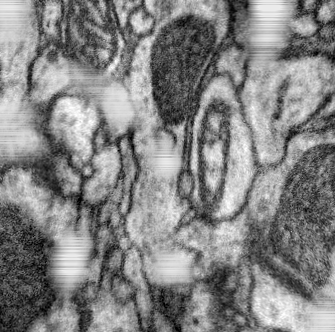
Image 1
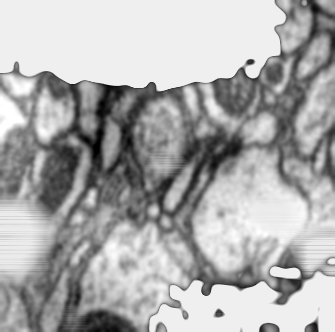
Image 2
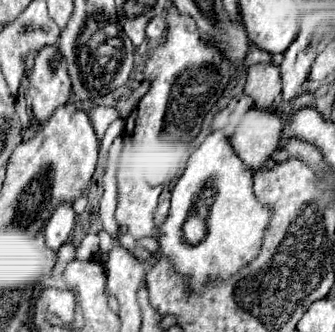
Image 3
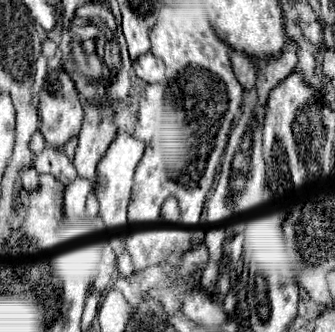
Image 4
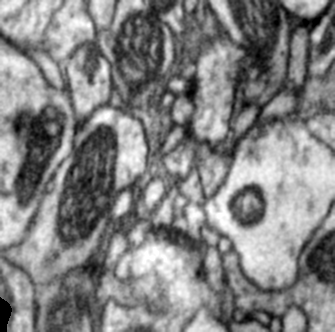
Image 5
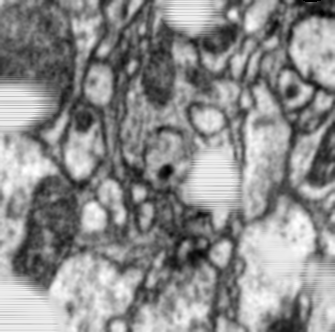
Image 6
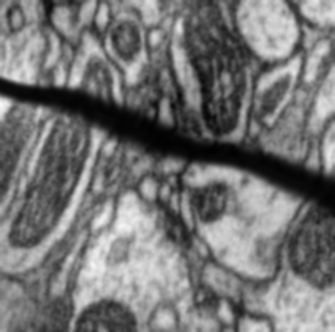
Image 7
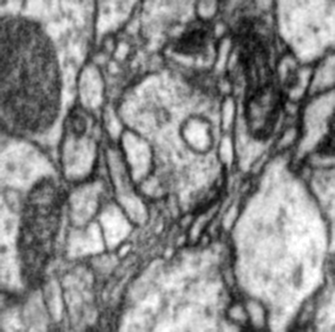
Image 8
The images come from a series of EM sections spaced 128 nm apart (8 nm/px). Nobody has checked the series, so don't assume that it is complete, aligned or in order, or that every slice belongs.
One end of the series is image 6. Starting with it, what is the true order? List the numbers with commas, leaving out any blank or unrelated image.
6, 8, 2, 7, 5, 3, 1, 4

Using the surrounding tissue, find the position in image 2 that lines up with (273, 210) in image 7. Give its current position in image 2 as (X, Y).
(261, 243)

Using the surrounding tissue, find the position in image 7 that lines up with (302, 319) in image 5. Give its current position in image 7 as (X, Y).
(261, 322)

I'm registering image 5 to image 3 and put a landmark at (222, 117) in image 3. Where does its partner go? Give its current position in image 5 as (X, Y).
(263, 87)

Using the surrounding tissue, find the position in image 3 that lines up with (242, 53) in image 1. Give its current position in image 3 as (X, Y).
(246, 96)

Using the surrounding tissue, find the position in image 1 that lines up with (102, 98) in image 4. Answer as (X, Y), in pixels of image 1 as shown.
(90, 64)

